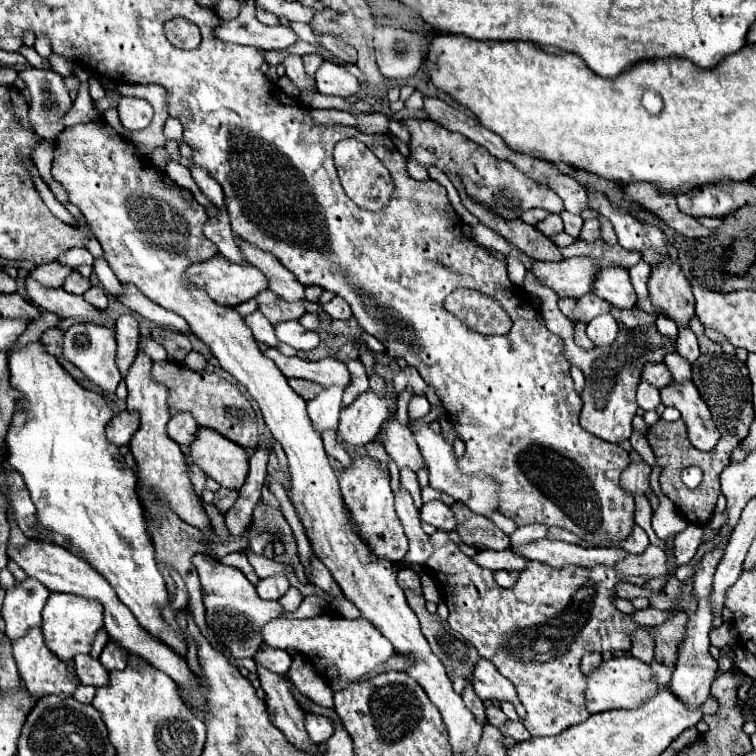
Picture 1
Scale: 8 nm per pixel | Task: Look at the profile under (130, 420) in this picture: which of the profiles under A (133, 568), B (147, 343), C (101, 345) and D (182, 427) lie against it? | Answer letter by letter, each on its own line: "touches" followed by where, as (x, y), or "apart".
A: touches (106, 435)
B: apart
C: apart
D: apart

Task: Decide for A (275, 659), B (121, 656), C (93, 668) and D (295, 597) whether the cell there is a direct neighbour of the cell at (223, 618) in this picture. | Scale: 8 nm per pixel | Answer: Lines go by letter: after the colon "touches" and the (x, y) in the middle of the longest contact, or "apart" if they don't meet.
A: touches (257, 650)
B: apart
C: apart
D: touches (282, 605)

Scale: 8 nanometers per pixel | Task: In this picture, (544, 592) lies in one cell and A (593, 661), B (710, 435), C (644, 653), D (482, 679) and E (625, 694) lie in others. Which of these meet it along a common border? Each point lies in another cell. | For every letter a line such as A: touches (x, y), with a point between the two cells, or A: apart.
A: touches (583, 656)
B: apart
C: touches (632, 637)
D: touches (510, 682)
E: touches (583, 695)

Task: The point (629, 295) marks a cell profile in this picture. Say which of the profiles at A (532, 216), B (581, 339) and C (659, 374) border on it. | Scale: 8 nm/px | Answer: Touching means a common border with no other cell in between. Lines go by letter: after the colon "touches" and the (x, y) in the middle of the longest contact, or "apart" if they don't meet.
A: apart
B: apart
C: apart

